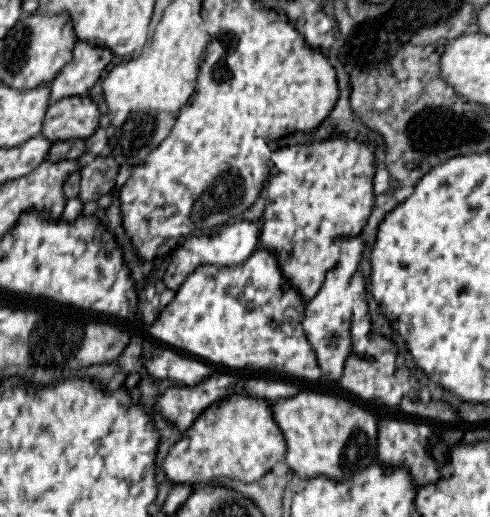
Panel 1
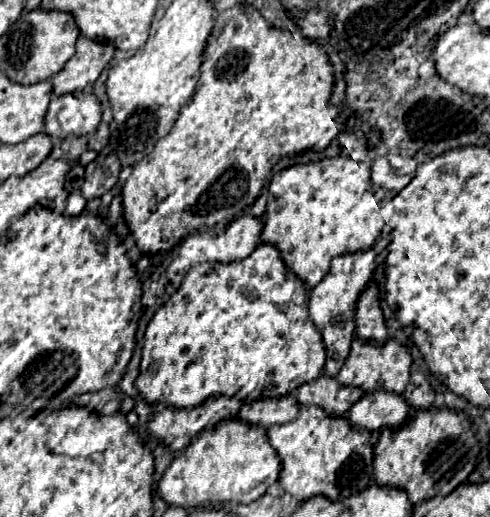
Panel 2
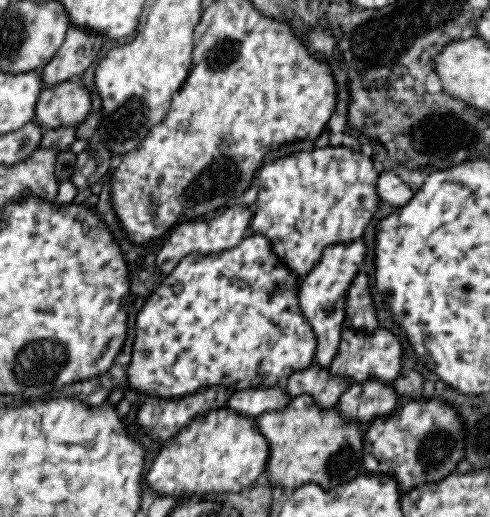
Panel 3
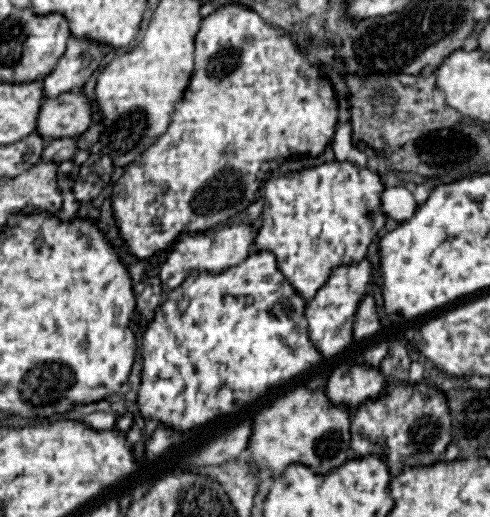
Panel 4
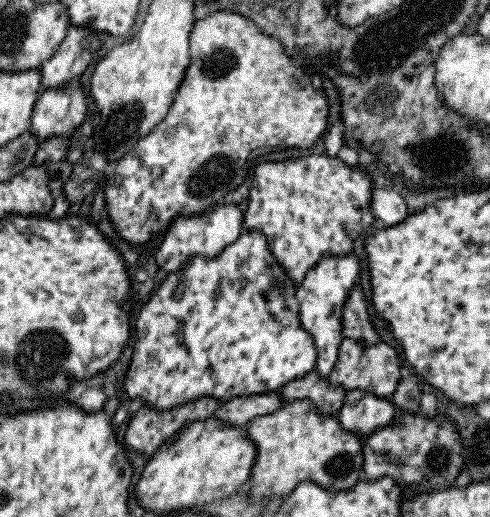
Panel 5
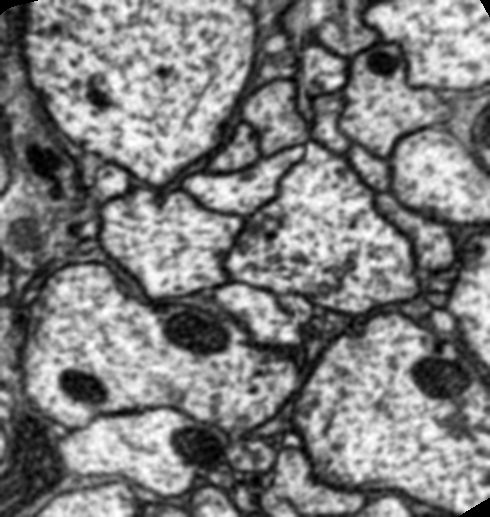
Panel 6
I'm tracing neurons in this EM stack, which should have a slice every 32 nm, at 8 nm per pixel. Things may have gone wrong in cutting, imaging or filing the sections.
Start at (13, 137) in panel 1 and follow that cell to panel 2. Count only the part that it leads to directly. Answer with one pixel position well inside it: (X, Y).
(10, 114)

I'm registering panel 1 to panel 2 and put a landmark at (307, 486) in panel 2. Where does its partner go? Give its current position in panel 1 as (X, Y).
(307, 467)

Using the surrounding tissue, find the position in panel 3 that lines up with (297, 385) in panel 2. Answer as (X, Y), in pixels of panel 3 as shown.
(289, 372)

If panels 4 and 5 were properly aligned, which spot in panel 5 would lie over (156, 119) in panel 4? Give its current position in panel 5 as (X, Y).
(153, 108)

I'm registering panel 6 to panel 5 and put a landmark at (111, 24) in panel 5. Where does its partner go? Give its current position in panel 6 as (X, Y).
(123, 501)

